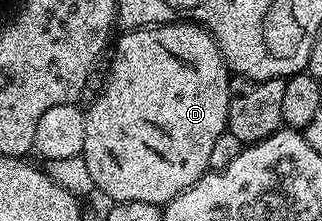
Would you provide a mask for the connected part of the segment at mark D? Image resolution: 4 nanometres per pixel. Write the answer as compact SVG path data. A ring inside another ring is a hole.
M189 23L190 25L150 25L147 29L142 29L143 27L130 27L125 30L126 34L117 41L113 46L114 49L114 62L110 65L110 74L106 77L106 86L98 93L98 98L91 103L89 107L85 110L85 123L86 123L86 134L84 135L84 143L81 156L85 158L86 165L90 169L90 173L94 178L95 182L99 186L101 184L110 193L119 193L117 196L122 199L159 199L158 197L165 198L167 195L177 195L182 192L182 190L188 188L193 181L197 181L203 173L207 172L211 168L212 162L210 162L210 156L214 153L214 148L218 145L218 140L222 137L222 132L225 134L228 129L228 122L230 119L230 79L232 76L232 70L226 63L225 57L222 56L222 52L218 50L218 42L214 40L214 37L210 34L209 29L203 27L198 23Z

